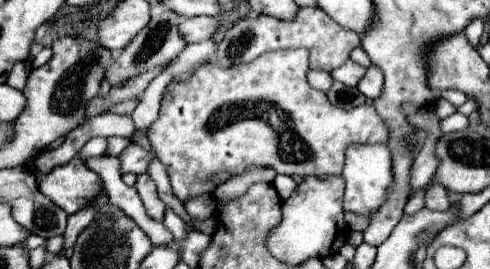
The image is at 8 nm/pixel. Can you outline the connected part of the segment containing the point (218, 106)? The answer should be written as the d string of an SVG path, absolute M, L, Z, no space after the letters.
M285 49L285 51L271 51L261 55L259 59L255 59L253 63L247 63L245 67L231 67L231 69L223 69L223 67L213 67L213 63L207 63L203 67L199 67L193 77L187 83L179 83L179 85L171 85L171 97L165 99L161 103L161 111L159 111L159 119L147 129L147 139L157 155L157 159L165 165L171 187L175 197L179 197L181 201L185 201L187 197L193 195L201 195L201 193L213 193L215 185L211 183L211 177L219 171L227 171L231 175L239 175L241 171L245 171L245 167L253 167L253 165L263 165L263 167L273 167L277 173L285 173L285 175L299 175L299 177L307 177L307 175L341 175L343 171L343 163L345 163L345 151L349 145L359 143L359 145L369 145L369 143L383 143L387 145L389 141L389 127L385 125L385 121L379 117L379 113L375 111L375 107L355 107L355 109L337 109L327 101L327 95L323 91L311 89L305 75L309 71L309 53L305 49Z

